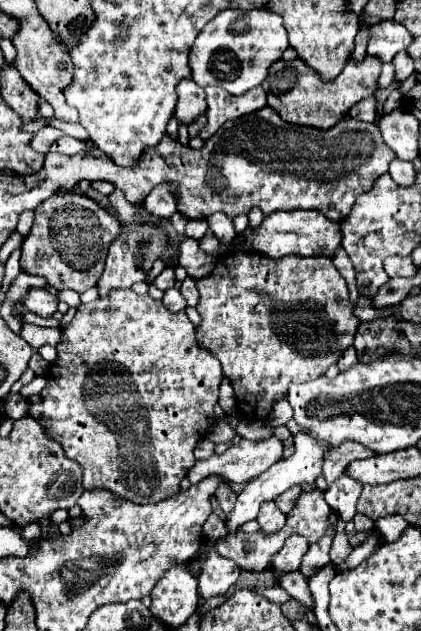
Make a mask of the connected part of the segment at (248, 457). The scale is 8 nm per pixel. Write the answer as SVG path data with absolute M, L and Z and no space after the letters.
M271 435L267 439L261 441L249 441L249 439L239 439L235 445L231 445L223 455L211 455L209 459L197 461L193 469L189 469L187 479L191 483L197 483L209 475L219 475L229 483L247 483L255 477L259 477L261 473L265 473L273 463L277 463L277 459L283 457L283 443Z

